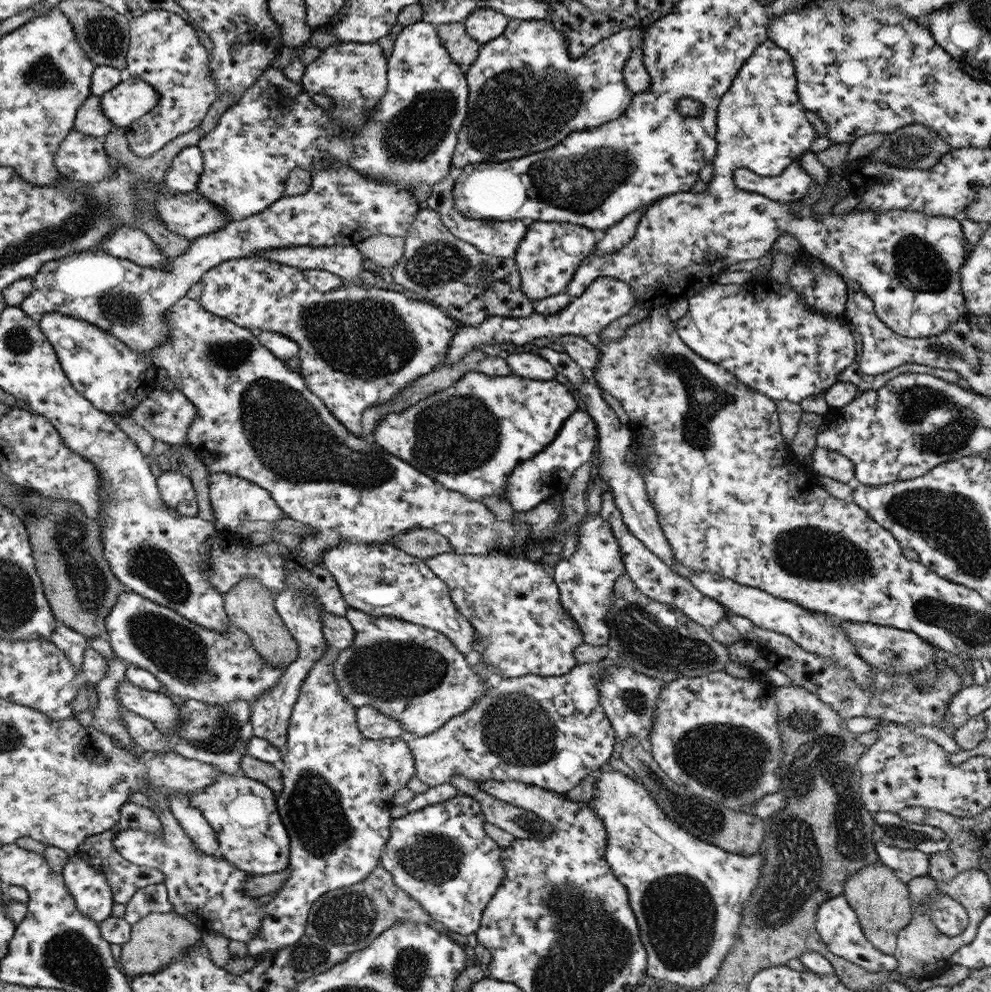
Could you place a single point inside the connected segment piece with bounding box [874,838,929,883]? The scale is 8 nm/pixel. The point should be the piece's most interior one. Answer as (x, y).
(908, 864)

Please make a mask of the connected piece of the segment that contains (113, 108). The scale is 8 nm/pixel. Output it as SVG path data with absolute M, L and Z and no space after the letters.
M125 77L121 84L105 92L102 96L102 107L104 113L111 119L114 128L126 129L131 123L138 121L147 112L152 110L155 104L159 103L159 91L152 85L139 78Z

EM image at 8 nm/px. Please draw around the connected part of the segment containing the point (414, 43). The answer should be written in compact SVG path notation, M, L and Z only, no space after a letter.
M422 20L400 31L387 60L386 94L369 112L369 118L361 128L346 129L312 102L312 93L300 82L288 80L282 68L268 66L259 79L244 91L240 100L219 116L216 126L199 140L198 147L203 151L200 195L215 202L224 213L228 213L228 217L232 217L233 222L237 222L263 212L280 200L292 172L296 168L310 171L312 165L344 165L368 180L390 180L404 192L412 191L420 184L429 187L440 184L453 167L451 160L458 144L457 132L468 116L470 84L465 68L455 63L439 37L438 28Z

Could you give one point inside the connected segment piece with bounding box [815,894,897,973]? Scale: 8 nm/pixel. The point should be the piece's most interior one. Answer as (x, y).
(837, 924)

